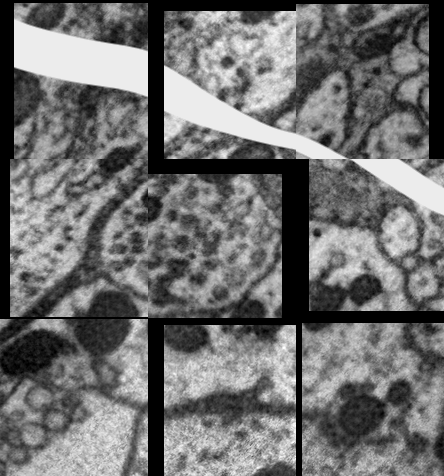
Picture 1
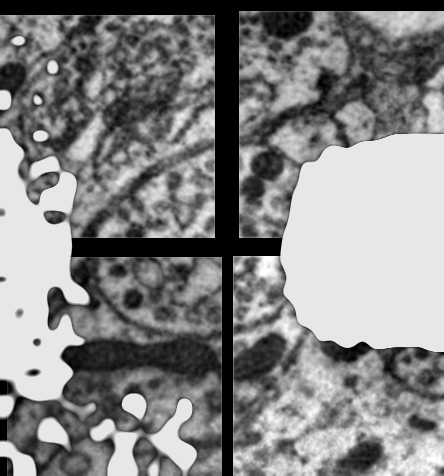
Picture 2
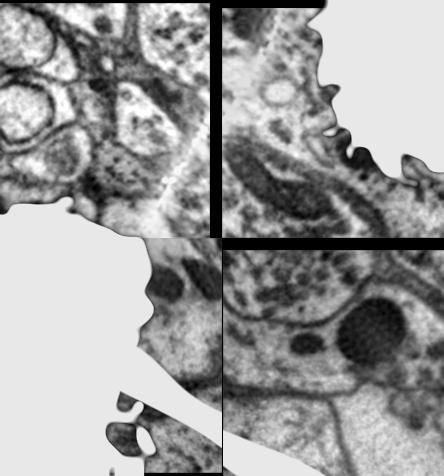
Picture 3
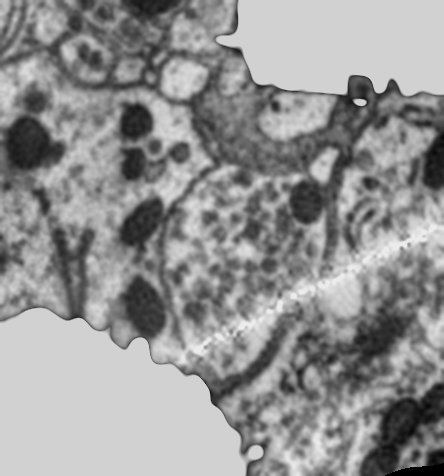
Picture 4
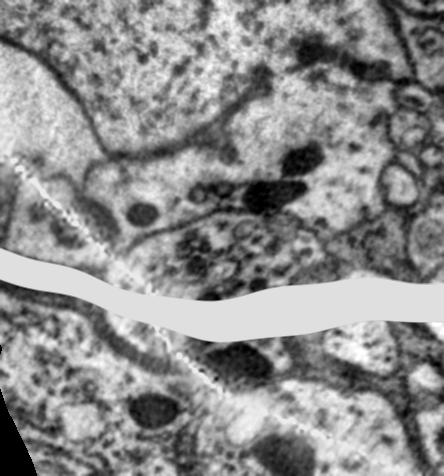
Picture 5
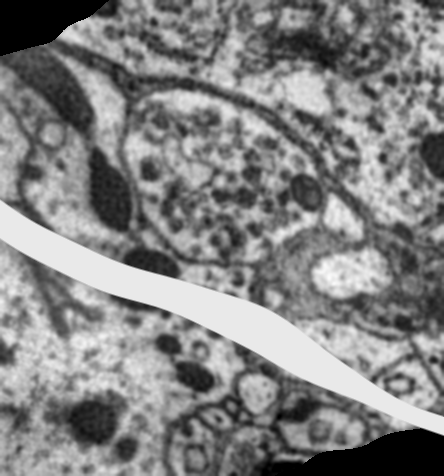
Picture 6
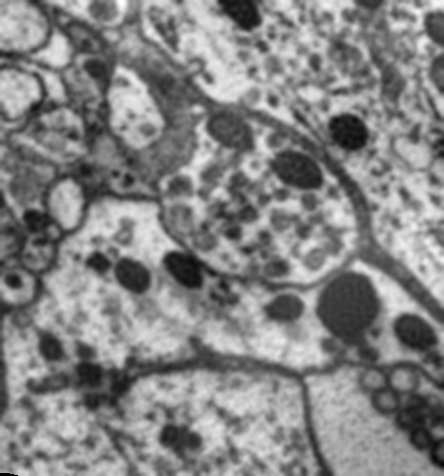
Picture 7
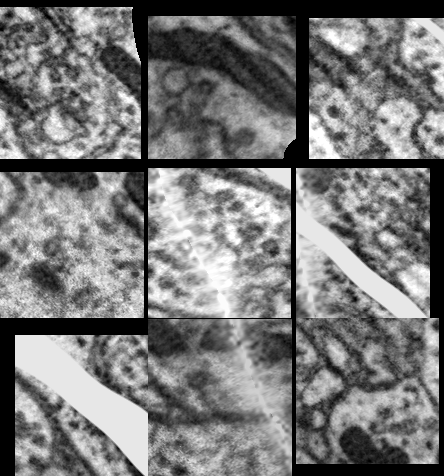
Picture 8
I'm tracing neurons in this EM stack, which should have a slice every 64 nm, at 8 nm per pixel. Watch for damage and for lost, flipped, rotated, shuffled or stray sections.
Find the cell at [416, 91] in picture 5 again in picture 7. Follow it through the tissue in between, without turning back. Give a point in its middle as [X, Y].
[15, 287]

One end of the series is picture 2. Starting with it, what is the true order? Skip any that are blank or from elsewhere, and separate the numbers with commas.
2, 8, 6, 4, 1, 7, 3, 5

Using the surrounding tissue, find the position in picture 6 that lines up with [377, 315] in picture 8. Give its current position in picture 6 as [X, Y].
[298, 127]

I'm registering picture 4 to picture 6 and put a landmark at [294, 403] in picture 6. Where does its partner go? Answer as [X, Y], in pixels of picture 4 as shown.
[208, 49]

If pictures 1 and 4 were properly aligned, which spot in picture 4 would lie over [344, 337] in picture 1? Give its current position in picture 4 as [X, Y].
[109, 143]

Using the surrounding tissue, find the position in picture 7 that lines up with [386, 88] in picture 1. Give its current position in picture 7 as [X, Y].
[72, 80]

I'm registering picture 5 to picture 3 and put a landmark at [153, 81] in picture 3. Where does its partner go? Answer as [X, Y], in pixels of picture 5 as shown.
[369, 383]

